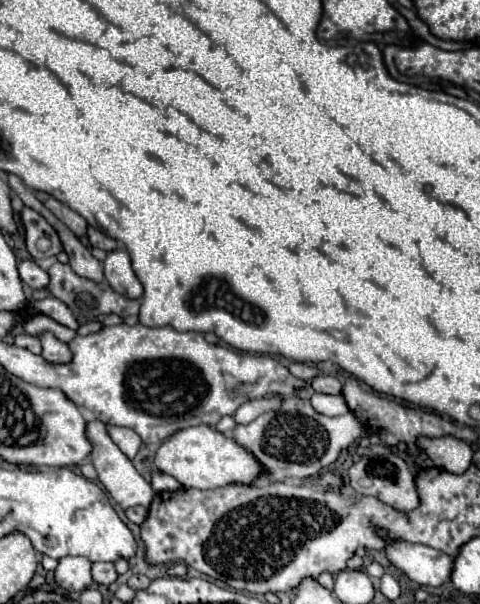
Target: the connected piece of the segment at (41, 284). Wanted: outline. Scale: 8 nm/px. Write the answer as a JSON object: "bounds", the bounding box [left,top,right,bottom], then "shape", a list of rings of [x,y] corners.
{"bounds":[18,259,48,289],"shape":[[[28,259],[20,261],[18,273],[20,273],[20,279],[34,289],[44,289],[48,285],[48,273],[44,269],[40,269],[34,261],[28,261]]]}

